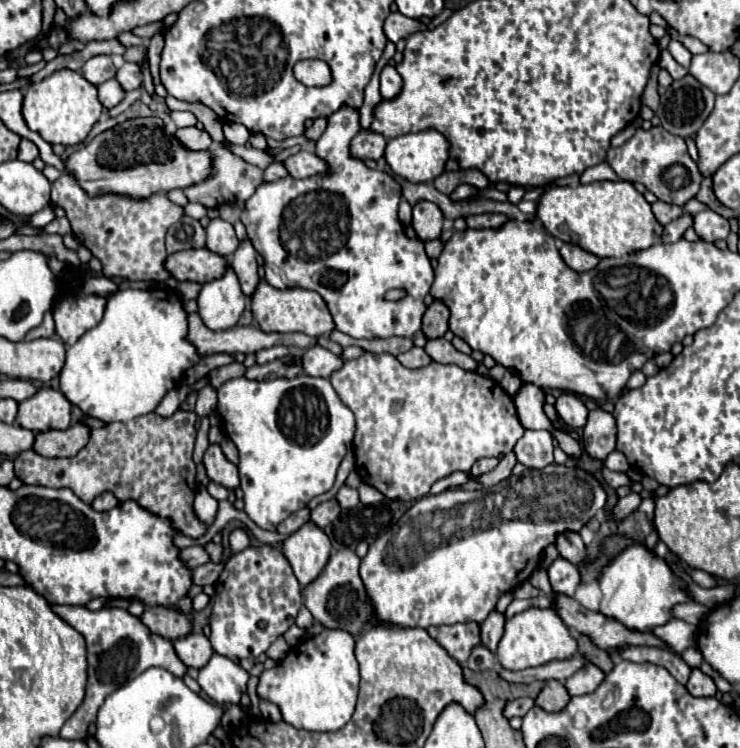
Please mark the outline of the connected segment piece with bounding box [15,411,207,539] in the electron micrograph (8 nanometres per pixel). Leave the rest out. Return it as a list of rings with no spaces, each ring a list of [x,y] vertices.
[[[177,411],[169,419],[165,419],[157,413],[147,413],[147,415],[141,415],[127,423],[109,423],[103,429],[93,429],[87,447],[83,447],[75,457],[47,459],[35,451],[25,451],[25,453],[17,455],[15,457],[15,475],[25,485],[43,485],[43,487],[53,487],[53,489],[67,487],[85,503],[91,503],[97,495],[109,491],[119,499],[119,503],[135,501],[149,513],[169,519],[171,527],[175,531],[179,531],[181,535],[197,539],[207,533],[207,525],[203,521],[199,521],[199,517],[193,511],[193,497],[197,491],[195,463],[193,463],[195,421],[197,421],[197,415],[193,411]]]

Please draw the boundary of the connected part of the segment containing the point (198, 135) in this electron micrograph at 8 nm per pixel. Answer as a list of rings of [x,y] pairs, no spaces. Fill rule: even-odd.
[[[185,127],[185,129],[177,129],[177,139],[181,139],[181,143],[185,143],[185,147],[189,147],[191,151],[199,151],[199,149],[209,149],[213,145],[213,139],[207,131],[197,129],[197,127]]]

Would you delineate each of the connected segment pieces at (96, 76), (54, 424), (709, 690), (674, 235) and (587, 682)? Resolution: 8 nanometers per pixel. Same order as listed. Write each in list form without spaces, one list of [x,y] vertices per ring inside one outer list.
[[[95,55],[91,57],[83,69],[81,69],[81,75],[93,83],[93,85],[101,85],[105,83],[107,79],[113,79],[115,77],[115,67],[113,67],[113,61],[109,55]]]
[[[43,387],[33,397],[19,403],[15,421],[35,433],[67,429],[71,421],[71,403],[61,395],[61,391]]]
[[[699,669],[691,671],[691,679],[687,683],[687,689],[695,697],[715,697],[715,693],[717,693],[717,687],[715,687],[713,679],[709,675],[701,673]]]
[[[681,215],[679,219],[675,219],[673,223],[663,227],[663,235],[661,235],[661,243],[675,243],[683,237],[683,231],[687,227],[693,225],[693,217],[691,215]]]
[[[587,663],[581,671],[577,671],[577,675],[565,681],[565,689],[569,691],[569,695],[585,695],[595,691],[603,679],[605,679],[603,671],[593,663]]]

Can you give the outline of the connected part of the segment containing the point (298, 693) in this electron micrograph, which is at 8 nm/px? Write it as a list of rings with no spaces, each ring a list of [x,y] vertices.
[[[323,629],[319,635],[305,639],[293,647],[285,659],[281,659],[273,669],[269,669],[269,701],[281,709],[283,721],[297,729],[307,731],[337,731],[347,725],[355,711],[359,691],[359,665],[355,659],[355,637],[341,629]]]

